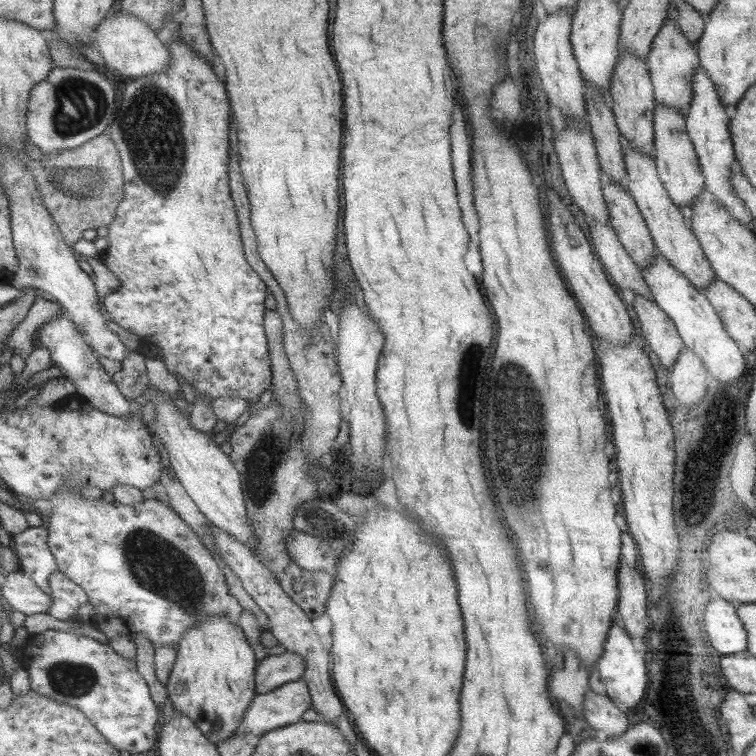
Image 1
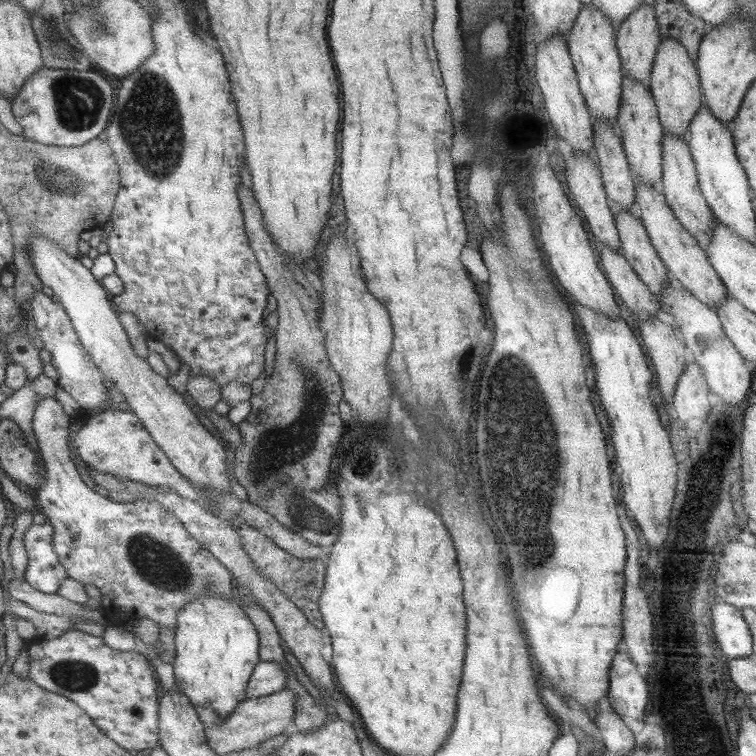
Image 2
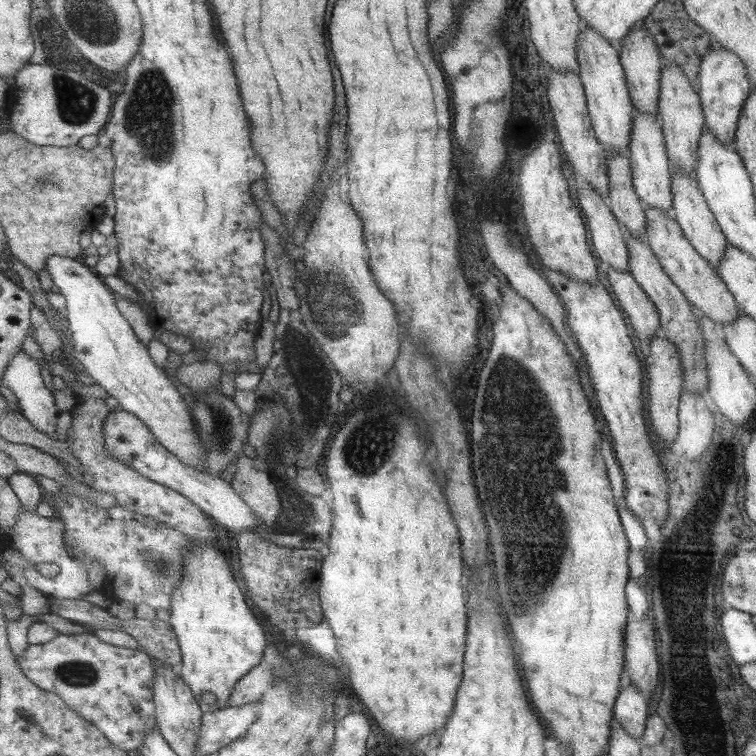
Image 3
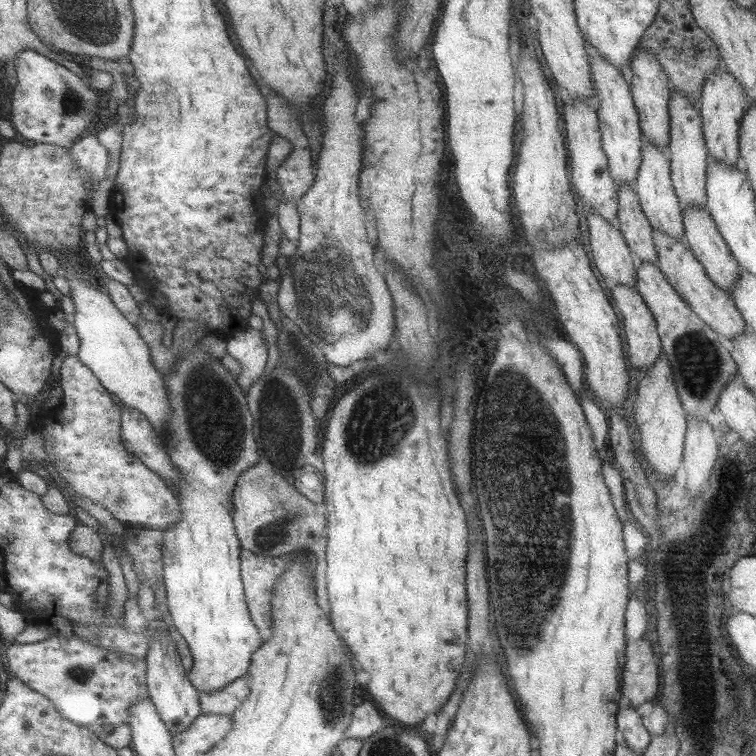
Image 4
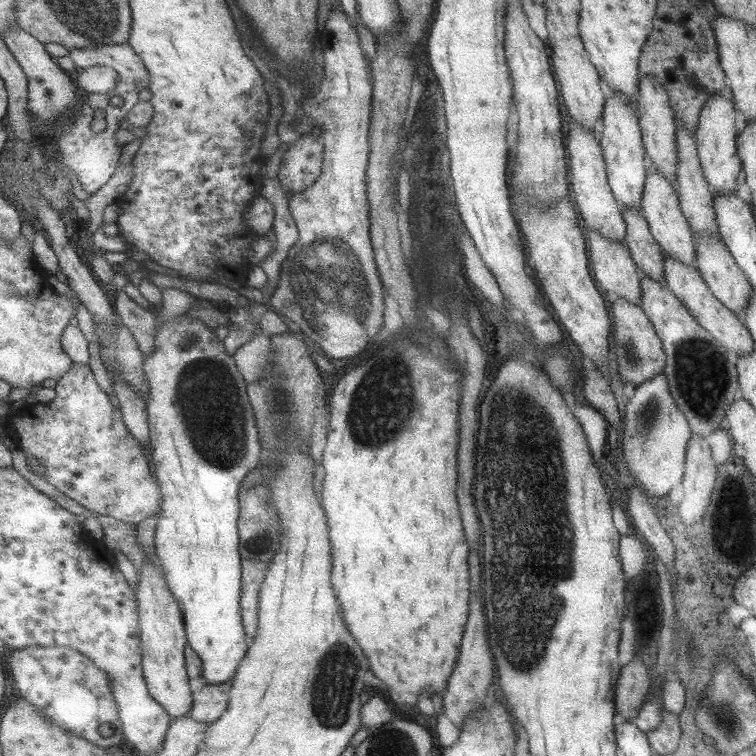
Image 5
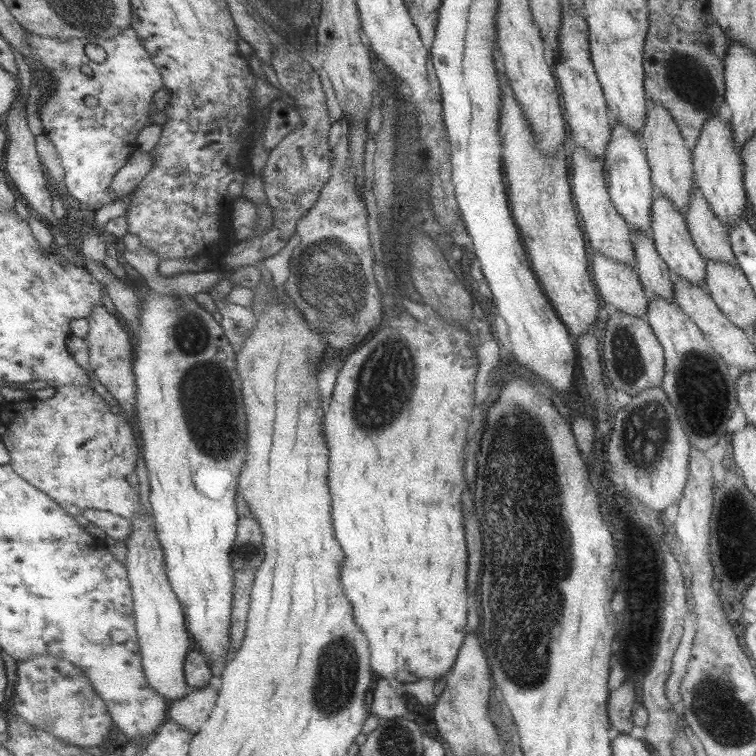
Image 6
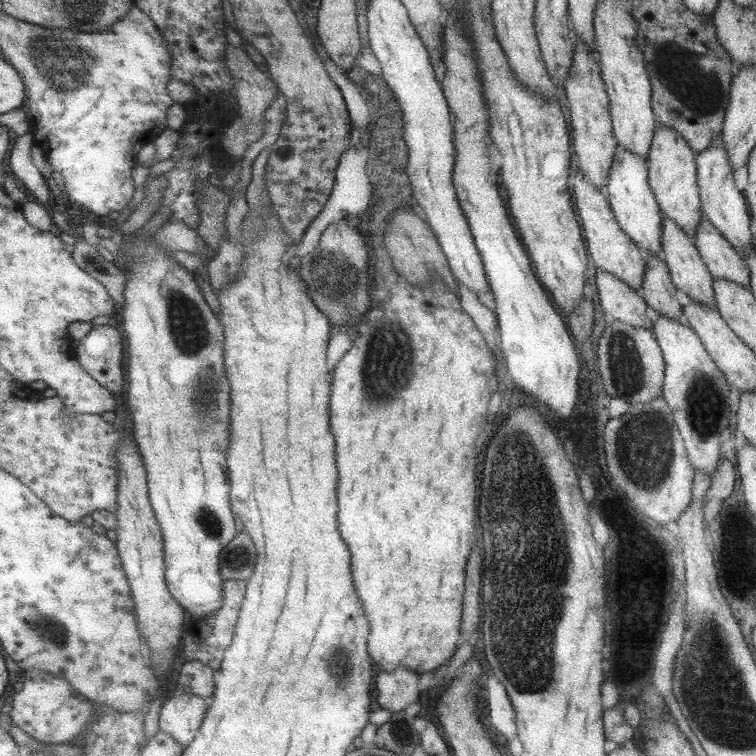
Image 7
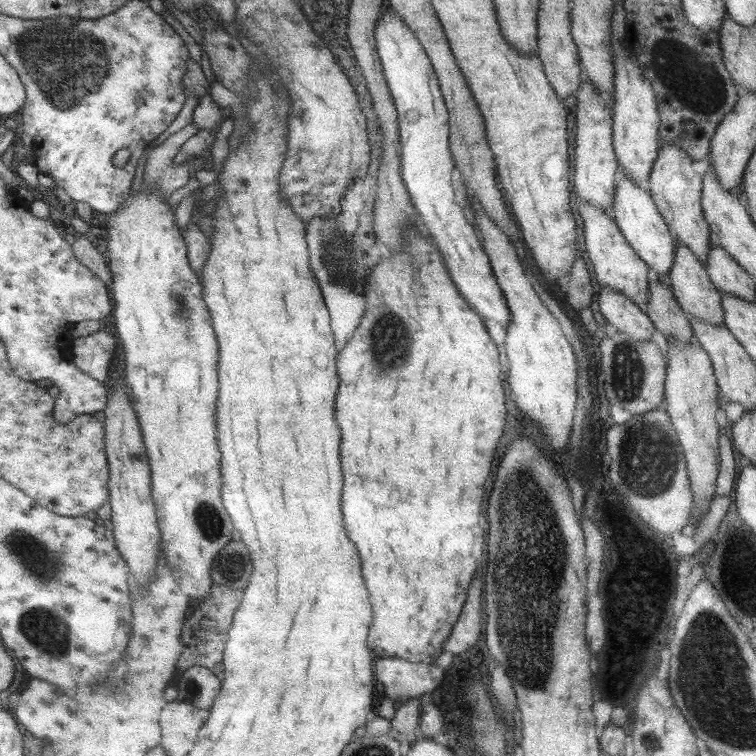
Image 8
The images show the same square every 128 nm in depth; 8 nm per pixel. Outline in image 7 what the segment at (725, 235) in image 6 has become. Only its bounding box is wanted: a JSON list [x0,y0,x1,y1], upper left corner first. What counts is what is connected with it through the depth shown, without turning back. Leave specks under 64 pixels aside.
[694,216,750,288]

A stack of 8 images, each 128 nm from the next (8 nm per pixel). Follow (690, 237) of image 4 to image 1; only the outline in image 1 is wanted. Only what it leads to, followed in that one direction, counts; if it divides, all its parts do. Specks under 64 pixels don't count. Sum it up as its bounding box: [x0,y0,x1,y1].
[653,102,705,217]

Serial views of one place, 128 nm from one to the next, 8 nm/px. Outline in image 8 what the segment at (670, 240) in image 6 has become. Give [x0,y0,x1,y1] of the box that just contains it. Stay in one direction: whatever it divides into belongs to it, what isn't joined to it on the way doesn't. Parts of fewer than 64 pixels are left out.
[669,234,725,326]

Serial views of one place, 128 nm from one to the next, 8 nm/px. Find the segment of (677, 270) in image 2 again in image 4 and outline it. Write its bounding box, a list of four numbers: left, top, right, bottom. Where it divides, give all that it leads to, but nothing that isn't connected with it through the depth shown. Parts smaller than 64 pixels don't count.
[653,230,749,339]

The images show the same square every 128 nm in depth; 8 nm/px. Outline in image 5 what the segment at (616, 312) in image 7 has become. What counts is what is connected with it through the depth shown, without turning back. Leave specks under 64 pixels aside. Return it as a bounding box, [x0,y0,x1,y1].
[588,231,643,306]

